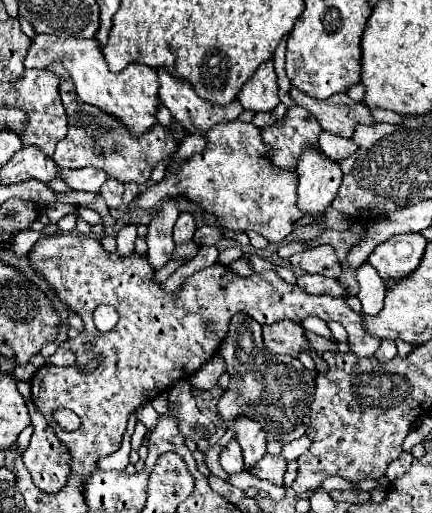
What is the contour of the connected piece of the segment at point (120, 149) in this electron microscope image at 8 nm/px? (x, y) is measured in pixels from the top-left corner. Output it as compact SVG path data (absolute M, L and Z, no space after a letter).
M51 64L51 66L47 66L47 70L57 74L61 80L59 94L61 94L63 106L69 116L69 132L57 144L57 150L53 154L55 164L61 168L75 170L75 168L83 168L83 166L93 166L93 168L105 170L107 176L117 178L123 184L137 182L139 186L145 186L153 168L157 166L157 162L169 158L177 150L177 138L185 136L183 128L177 122L173 122L173 130L167 130L161 124L157 124L155 128L151 128L149 132L145 132L143 136L137 138L125 126L121 126L113 116L101 112L95 106L83 104L75 96L75 88L73 88L69 72L63 68L63 64Z

